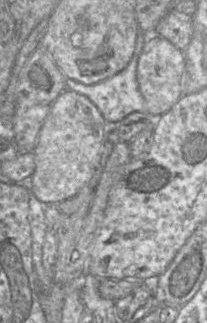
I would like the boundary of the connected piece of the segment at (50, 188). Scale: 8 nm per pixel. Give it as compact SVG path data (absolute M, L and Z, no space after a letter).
M65 89L50 105L50 111L39 132L33 151L35 171L32 175L32 193L42 203L58 204L72 198L91 181L102 156L102 146L108 125L98 108L84 95Z

